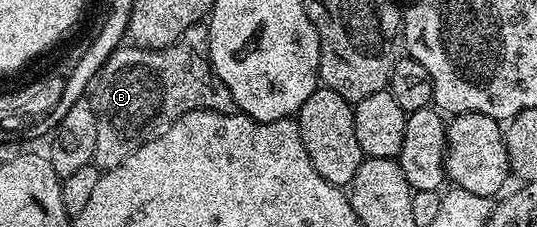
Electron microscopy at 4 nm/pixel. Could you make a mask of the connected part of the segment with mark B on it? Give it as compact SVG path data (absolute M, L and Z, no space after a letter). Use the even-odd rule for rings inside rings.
M205 22L183 30L180 38L166 48L122 46L115 49L96 74L91 99L99 132L93 164L102 170L119 166L139 146L183 118L183 114L195 110L230 114L238 111L231 90L223 86L209 60L209 26Z

